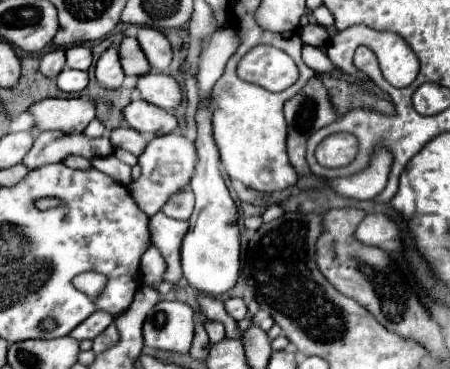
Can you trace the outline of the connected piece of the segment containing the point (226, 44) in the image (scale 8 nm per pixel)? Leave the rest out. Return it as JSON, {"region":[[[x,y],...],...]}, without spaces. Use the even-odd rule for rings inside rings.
{"region":[[[223,25],[211,35],[209,45],[201,53],[199,73],[197,73],[201,101],[205,101],[207,95],[211,95],[215,81],[221,77],[229,57],[237,51],[239,43],[241,43],[241,39],[239,39],[235,27],[231,27],[231,25]]]}

